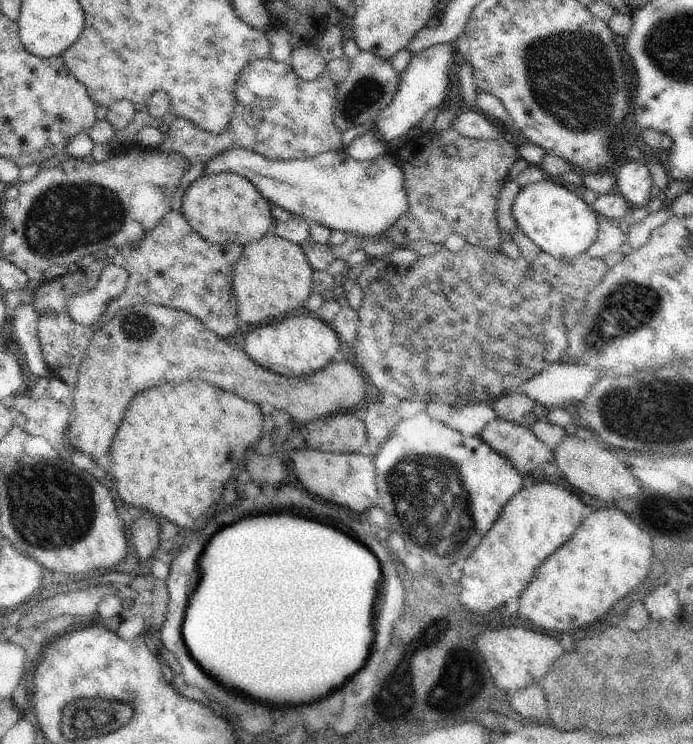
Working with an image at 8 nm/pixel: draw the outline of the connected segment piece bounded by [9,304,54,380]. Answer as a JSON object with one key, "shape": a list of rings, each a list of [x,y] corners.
{"shape":[[[31,304],[18,306],[13,310],[9,320],[10,335],[17,341],[26,354],[26,364],[29,371],[39,378],[47,377],[51,380],[54,376],[46,366],[41,353],[41,344],[38,340],[37,320],[39,314]]]}

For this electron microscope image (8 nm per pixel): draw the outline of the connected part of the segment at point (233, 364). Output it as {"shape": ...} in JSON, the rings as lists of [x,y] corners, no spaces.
{"shape":[[[134,305],[119,310],[112,320],[109,320],[98,332],[94,333],[86,349],[84,358],[77,372],[77,381],[72,395],[74,407],[72,409],[72,420],[66,434],[66,442],[73,448],[90,454],[92,459],[100,462],[102,458],[108,458],[112,436],[118,430],[118,422],[122,420],[122,412],[130,404],[130,400],[152,386],[164,384],[164,382],[182,382],[182,380],[194,380],[202,378],[218,388],[232,390],[257,405],[269,402],[274,408],[286,410],[294,420],[298,422],[314,423],[320,419],[337,413],[348,411],[356,406],[364,397],[372,397],[361,370],[342,359],[328,363],[324,368],[303,377],[287,377],[275,373],[259,364],[256,364],[241,348],[232,340],[218,337],[215,332],[201,323],[195,316],[184,311],[179,311],[162,305]]]}

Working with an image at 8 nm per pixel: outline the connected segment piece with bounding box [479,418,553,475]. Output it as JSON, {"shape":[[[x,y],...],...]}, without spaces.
{"shape":[[[497,418],[485,424],[479,437],[496,453],[506,457],[523,475],[541,470],[544,463],[553,462],[553,450],[538,440],[531,428]]]}

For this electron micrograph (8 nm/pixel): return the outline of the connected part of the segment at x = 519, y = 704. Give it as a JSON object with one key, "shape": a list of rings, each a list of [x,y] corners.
{"shape":[[[540,684],[530,685],[515,692],[510,706],[524,718],[535,718],[537,722],[543,723],[550,722],[547,698]]]}

